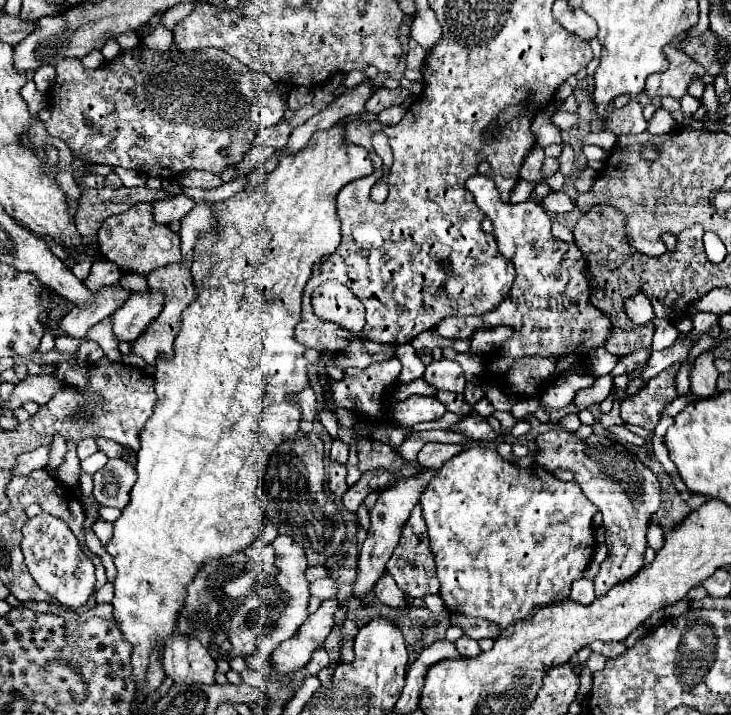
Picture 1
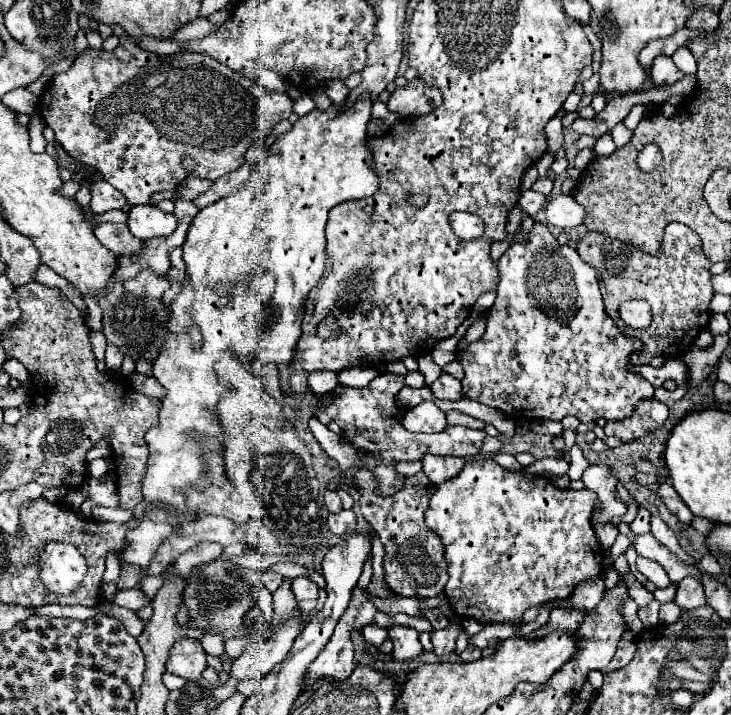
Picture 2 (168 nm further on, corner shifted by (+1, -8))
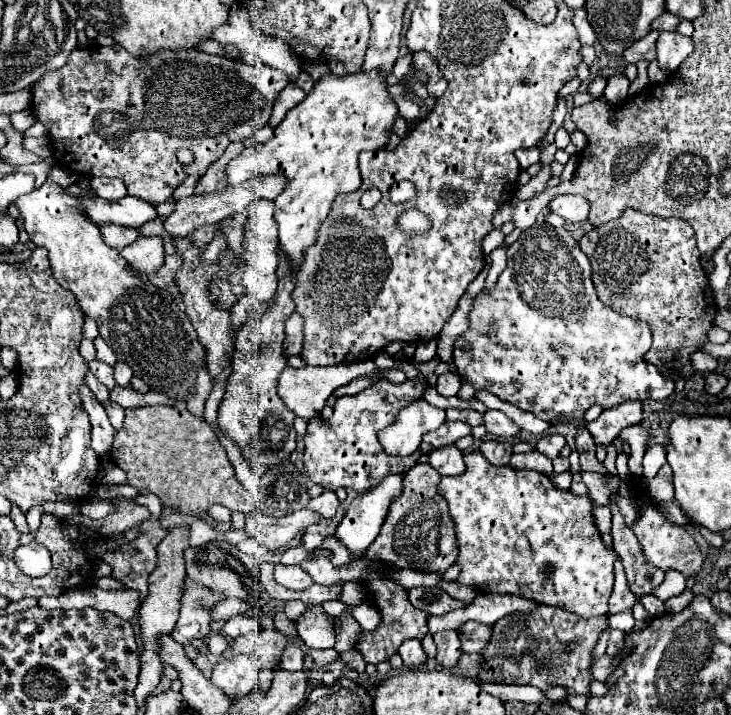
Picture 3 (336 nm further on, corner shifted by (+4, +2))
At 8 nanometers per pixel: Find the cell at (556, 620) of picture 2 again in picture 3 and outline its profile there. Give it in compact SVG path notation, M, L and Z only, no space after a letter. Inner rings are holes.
M538 604L528 614L514 612L504 618L500 618L492 626L492 638L490 642L480 650L482 656L482 680L492 684L528 684L536 686L542 692L546 692L550 686L562 686L566 690L566 696L574 694L590 694L590 682L592 678L592 664L594 664L594 648L602 634L602 630L608 628L608 618L590 618L590 620L578 620L578 616L570 616L570 612L562 612L560 608L546 608Z

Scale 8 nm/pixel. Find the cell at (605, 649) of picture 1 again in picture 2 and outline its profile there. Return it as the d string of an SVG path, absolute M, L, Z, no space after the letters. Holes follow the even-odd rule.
M627 630L623 636L621 636L621 642L619 642L619 648L613 656L613 660L609 662L609 666L605 668L605 672L613 672L613 670L619 670L623 666L627 666L631 660L633 660L633 654L635 654L635 636L631 634L631 630Z

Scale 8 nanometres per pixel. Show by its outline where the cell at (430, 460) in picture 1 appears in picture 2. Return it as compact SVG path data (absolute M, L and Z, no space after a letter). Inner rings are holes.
M425 454L423 456L423 472L433 484L441 484L449 478L453 478L465 464L463 458L457 456L435 456L435 454Z

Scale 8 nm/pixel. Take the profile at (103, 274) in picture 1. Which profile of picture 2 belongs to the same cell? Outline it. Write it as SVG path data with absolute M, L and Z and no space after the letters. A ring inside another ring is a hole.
M89 296L89 302L85 302L85 304L87 304L87 308L89 308L89 324L91 324L91 328L93 328L93 330L101 330L103 312L101 312L99 302L97 302L93 296Z

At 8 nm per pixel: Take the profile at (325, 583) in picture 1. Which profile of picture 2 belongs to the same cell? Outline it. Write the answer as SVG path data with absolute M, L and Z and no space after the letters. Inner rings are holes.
M305 576L295 578L291 584L291 590L297 600L317 600L319 598L319 586Z

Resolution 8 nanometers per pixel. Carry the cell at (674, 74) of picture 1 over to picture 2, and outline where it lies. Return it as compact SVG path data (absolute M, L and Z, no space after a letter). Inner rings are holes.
M657 56L651 66L651 80L655 86L667 86L681 80L685 74L673 64L669 56Z

